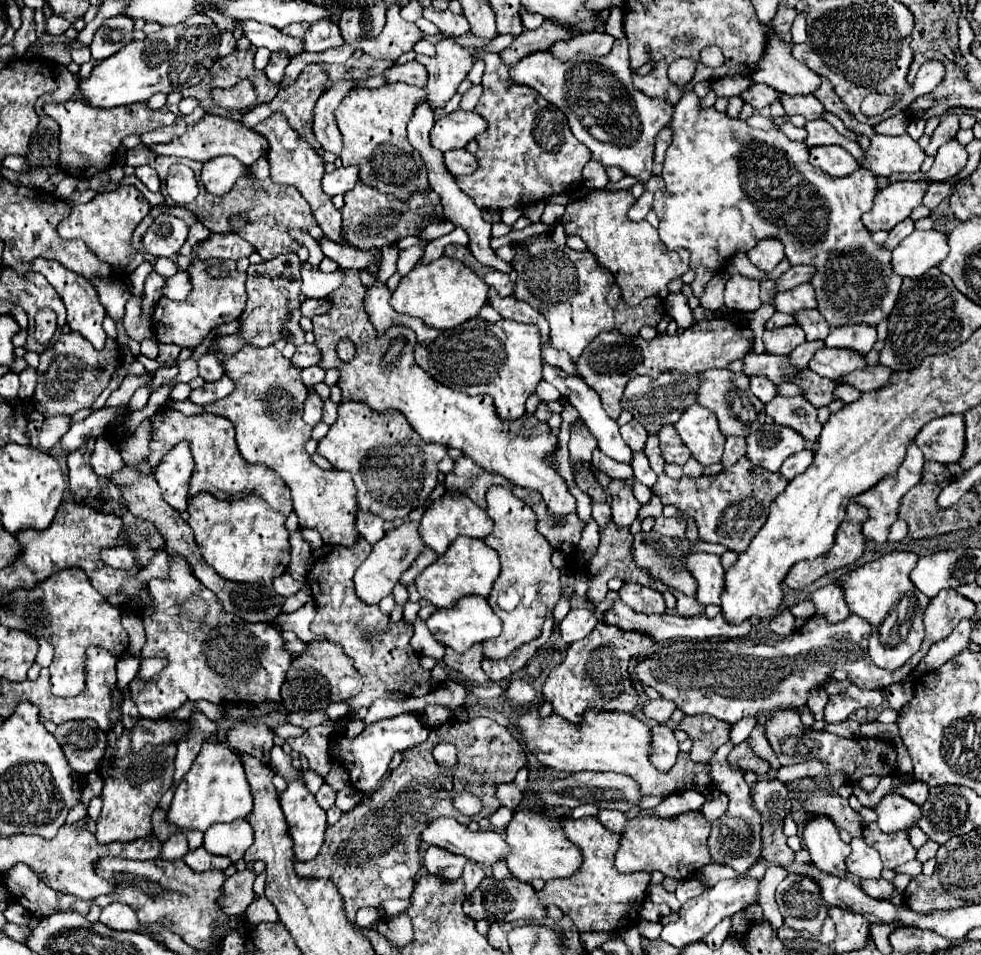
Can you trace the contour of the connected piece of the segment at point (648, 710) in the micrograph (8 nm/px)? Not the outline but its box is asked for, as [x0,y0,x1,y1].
[642,699,674,723]

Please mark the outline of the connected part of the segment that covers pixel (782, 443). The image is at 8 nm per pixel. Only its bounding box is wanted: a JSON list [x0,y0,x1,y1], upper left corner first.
[746,423,806,473]

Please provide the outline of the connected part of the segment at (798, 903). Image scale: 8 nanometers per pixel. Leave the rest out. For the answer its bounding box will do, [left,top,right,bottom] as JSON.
[776,875,828,935]

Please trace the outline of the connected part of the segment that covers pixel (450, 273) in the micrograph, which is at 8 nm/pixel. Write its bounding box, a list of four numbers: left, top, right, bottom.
[390,255,488,329]

